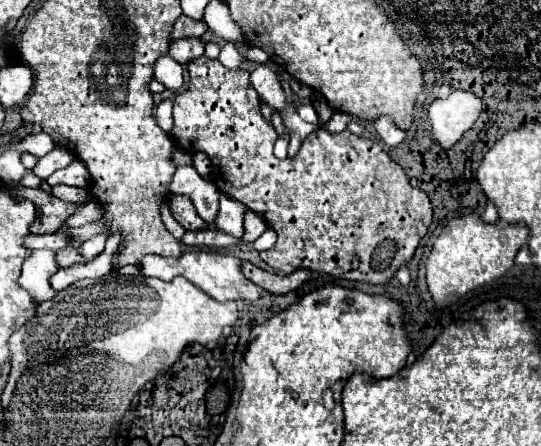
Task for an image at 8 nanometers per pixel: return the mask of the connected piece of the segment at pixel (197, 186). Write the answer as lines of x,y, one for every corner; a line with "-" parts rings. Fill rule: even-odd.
179,166
171,178
169,192
172,194
187,194
197,214
207,222
213,224
219,212
219,190
213,182
201,178
193,166

